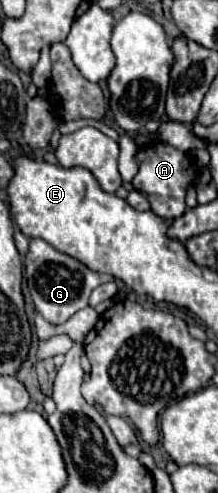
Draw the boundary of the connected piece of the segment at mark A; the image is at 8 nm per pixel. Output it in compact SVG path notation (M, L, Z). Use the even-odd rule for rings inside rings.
M157 140L155 144L139 150L137 158L139 158L139 172L133 178L133 188L147 196L151 210L165 222L179 218L187 208L185 206L185 190L189 184L195 182L195 168L191 164L189 156L185 152L169 146L167 142Z

